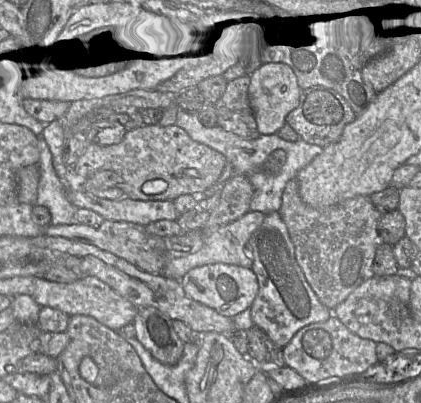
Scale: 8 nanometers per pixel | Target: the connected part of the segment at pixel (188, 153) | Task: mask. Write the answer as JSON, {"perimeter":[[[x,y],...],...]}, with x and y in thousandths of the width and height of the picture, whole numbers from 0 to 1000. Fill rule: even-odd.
{"perimeter":[[[418,305],[401,313],[342,308],[302,323],[280,357],[238,360],[214,350],[176,412],[176,427],[204,444],[240,419],[280,427],[304,491],[340,499],[406,496],[437,481],[477,481],[508,459],[539,397],[518,375],[461,350]]]}

